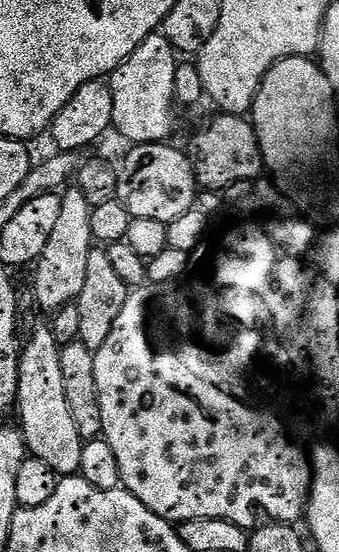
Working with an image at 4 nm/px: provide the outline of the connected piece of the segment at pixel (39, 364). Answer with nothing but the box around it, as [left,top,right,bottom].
[17,325,84,476]

